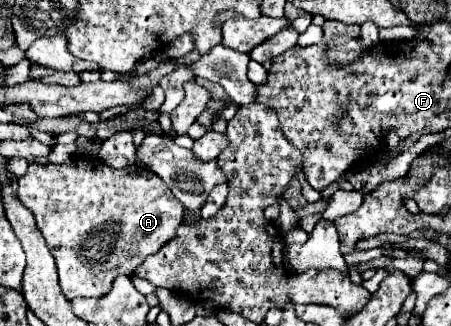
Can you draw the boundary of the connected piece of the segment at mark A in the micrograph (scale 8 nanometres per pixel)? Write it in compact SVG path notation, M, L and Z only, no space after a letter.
M70 158L60 166L32 162L26 174L18 178L18 198L36 216L36 224L56 260L60 288L68 300L78 296L104 296L118 274L130 276L146 256L158 252L176 236L176 228L184 220L184 206L172 196L160 176L144 172L136 164L114 170L96 158Z

